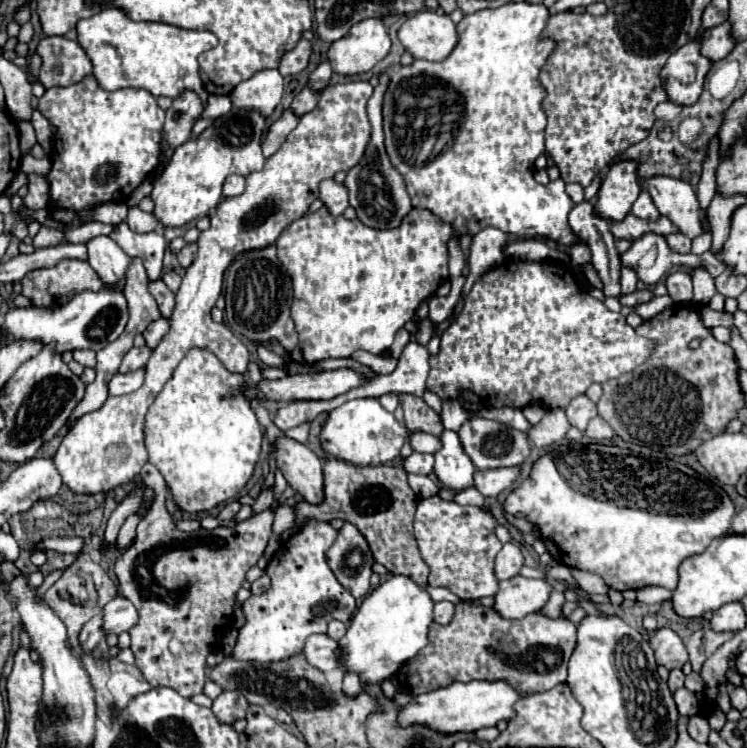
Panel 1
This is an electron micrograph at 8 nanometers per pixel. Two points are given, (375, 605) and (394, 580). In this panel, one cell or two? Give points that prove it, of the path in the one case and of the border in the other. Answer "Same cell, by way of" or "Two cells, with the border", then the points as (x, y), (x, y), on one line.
Same cell, by way of (384, 593)

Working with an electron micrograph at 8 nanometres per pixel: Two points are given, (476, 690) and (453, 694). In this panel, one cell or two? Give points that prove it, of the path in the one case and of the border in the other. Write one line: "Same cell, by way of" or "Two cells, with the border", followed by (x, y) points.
Same cell, by way of (464, 694)

